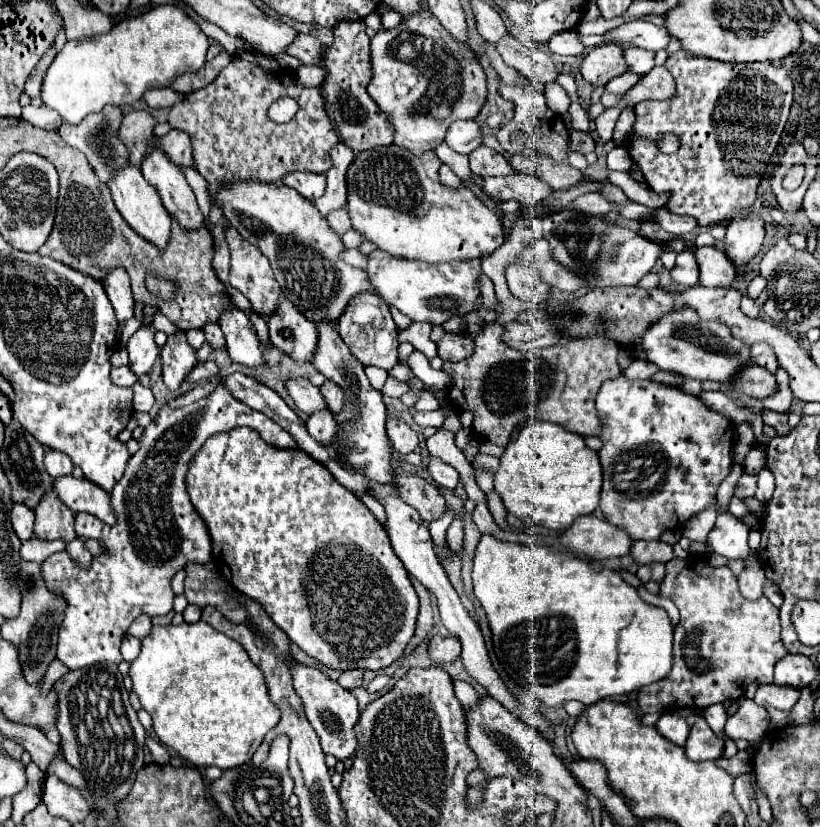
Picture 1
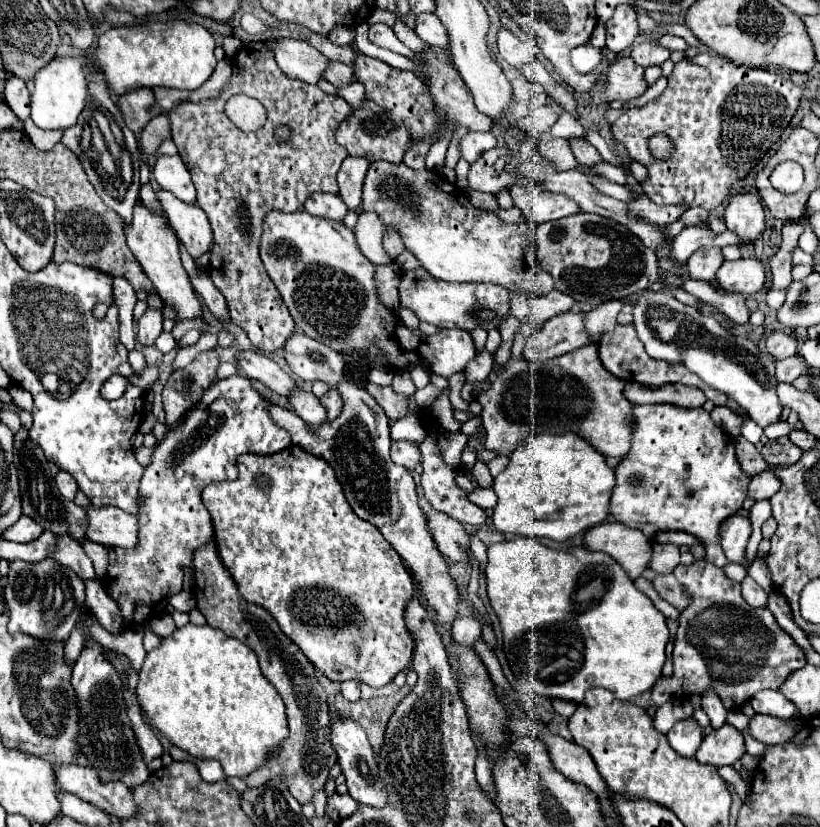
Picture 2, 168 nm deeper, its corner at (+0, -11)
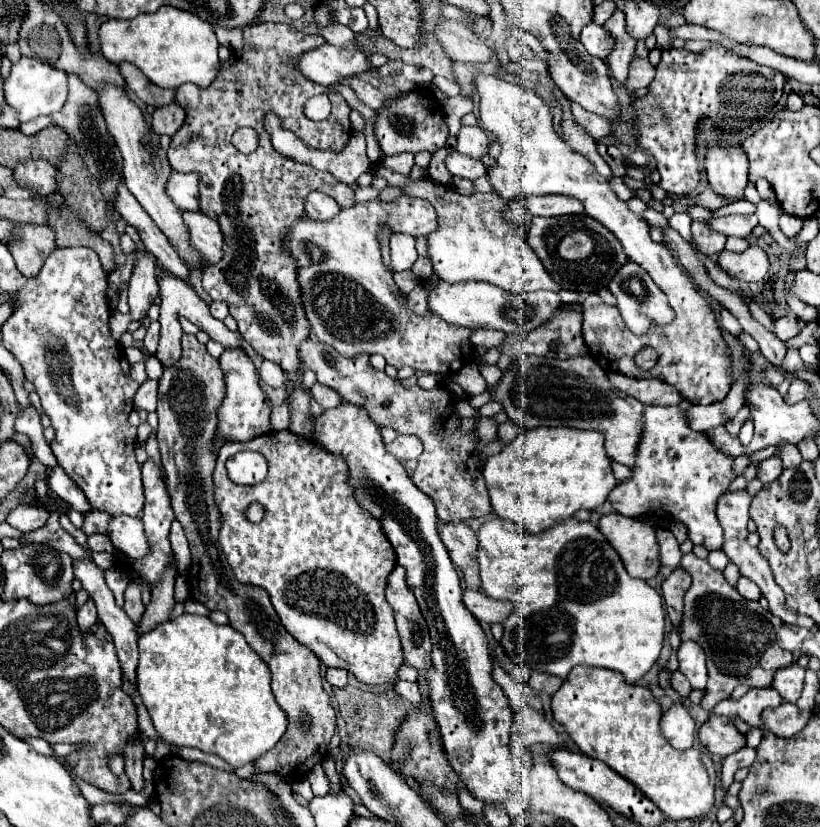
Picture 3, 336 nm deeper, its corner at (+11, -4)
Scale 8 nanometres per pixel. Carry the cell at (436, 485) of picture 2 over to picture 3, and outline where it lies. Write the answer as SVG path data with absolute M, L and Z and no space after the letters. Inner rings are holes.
M309 338L305 344L301 344L301 360L305 368L311 368L317 374L321 384L333 388L345 402L365 408L369 418L379 428L389 426L399 434L413 434L423 442L425 450L419 456L413 484L435 502L441 522L461 522L467 518L489 516L493 512L481 468L485 460L493 454L499 454L507 442L495 438L491 444L485 444L477 438L475 430L463 432L461 418L455 408L457 404L445 386L423 390L415 384L407 388L401 384L401 380L389 378L383 370L375 370L369 364L369 354L347 358L317 338Z

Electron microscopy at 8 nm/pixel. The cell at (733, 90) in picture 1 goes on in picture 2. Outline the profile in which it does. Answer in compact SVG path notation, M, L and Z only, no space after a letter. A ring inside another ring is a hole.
M698 53L694 59L678 61L668 77L668 87L664 93L640 109L626 111L614 123L612 135L616 141L622 141L628 147L632 159L648 169L648 177L640 183L640 187L656 205L680 205L688 209L702 207L706 211L716 211L722 207L726 197L734 193L734 183L746 179L758 167L766 151L778 143L792 115L796 113L800 99L802 89L776 71L734 65L718 55ZM656 133L666 133L674 139L676 151L668 161L654 159L646 147L648 137Z

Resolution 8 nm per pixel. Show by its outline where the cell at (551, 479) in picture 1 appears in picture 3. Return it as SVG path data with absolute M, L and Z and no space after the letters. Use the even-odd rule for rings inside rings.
M539 426L523 432L513 442L509 442L503 452L491 456L483 466L483 476L487 482L487 490L491 496L493 512L499 518L517 522L521 528L529 532L545 530L569 516L577 510L597 510L607 500L609 492L617 486L617 478L611 472L611 458L605 454L603 436L595 430L573 430L573 428L549 428Z

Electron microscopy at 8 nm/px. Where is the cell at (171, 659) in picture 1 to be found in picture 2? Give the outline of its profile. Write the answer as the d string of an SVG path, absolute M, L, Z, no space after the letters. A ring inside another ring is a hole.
M188 623L170 637L164 637L160 647L152 649L144 659L136 697L152 729L160 731L170 745L180 747L196 759L218 761L224 773L232 777L246 777L264 761L270 747L278 747L288 737L284 703L264 675L260 675L260 665L252 649L208 625L198 627Z

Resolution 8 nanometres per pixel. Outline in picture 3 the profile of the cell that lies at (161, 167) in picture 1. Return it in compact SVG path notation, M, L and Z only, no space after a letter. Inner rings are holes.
M183 212L185 224L189 226L193 246L207 258L209 264L217 264L223 258L223 232L219 222L205 216L203 212Z

